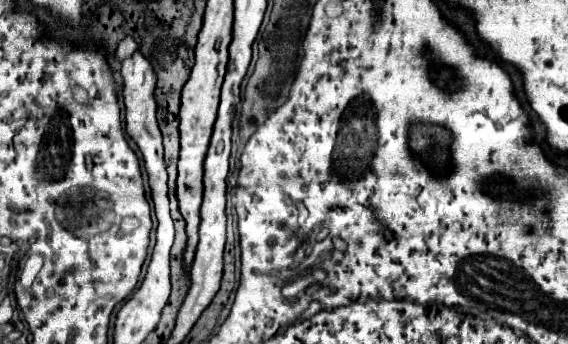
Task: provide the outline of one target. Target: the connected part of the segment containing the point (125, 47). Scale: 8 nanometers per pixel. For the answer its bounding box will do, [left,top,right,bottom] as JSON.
[116,37,138,61]

